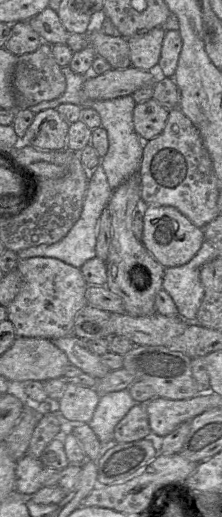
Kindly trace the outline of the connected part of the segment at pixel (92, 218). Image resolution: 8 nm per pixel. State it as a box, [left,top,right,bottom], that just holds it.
[17,164,114,268]

